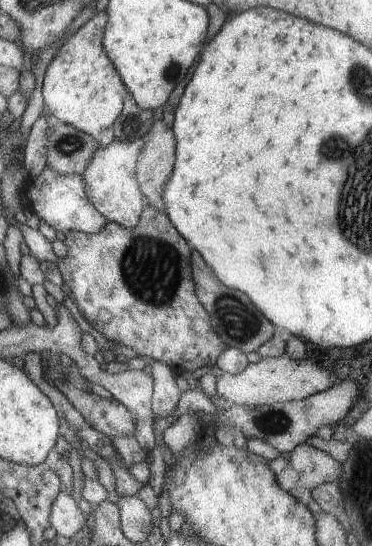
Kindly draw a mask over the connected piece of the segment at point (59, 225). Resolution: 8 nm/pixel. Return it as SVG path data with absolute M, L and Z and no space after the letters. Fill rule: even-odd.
M45 167L34 178L30 178L28 200L32 204L34 214L56 232L97 233L107 223L104 216L94 208L90 199L87 198L82 175L78 173L60 174L50 167Z

